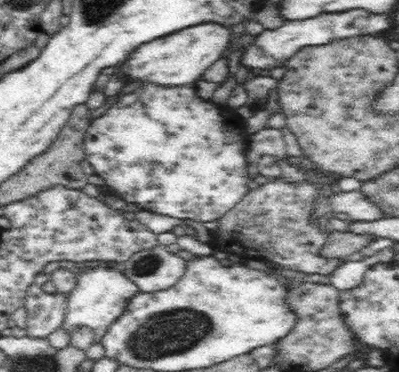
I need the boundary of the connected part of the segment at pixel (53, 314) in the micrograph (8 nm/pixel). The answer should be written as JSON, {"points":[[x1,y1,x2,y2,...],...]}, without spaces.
{"points":[[45,293,42,296,30,296,26,300,27,336,31,338,47,338,56,328,63,326,67,295,62,293]]}

